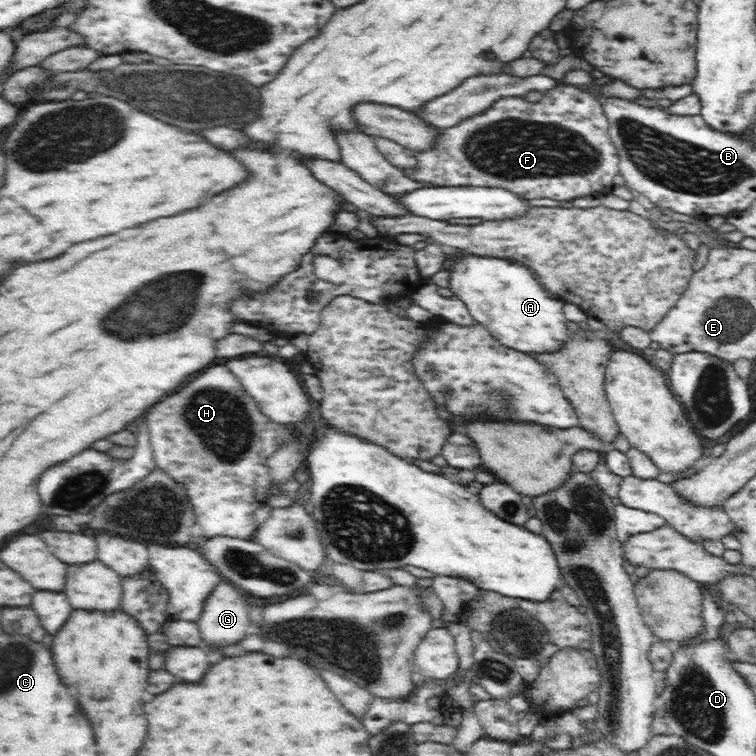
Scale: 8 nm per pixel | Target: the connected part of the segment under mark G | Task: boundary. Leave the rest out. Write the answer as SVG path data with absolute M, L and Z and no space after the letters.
M223 579L206 598L196 623L201 640L208 646L224 648L234 644L248 634L250 618L246 598L242 598L236 587Z

